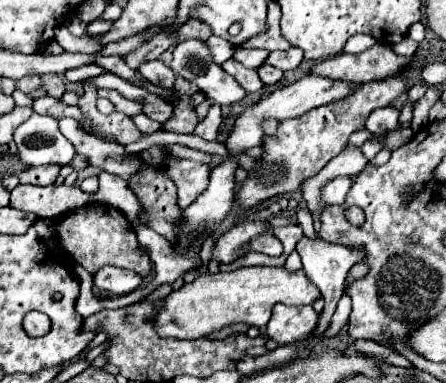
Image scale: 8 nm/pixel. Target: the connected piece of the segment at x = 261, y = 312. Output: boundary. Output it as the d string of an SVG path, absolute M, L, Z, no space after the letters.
M253 266L253 268L239 268L233 272L219 272L215 276L203 274L199 276L193 284L183 284L181 290L173 290L165 298L165 306L157 308L159 314L155 318L157 334L161 336L173 336L173 338L203 338L205 334L219 330L229 324L249 324L263 328L267 326L273 306L275 304L287 304L287 306L311 306L315 300L321 298L321 290L305 276L303 270L289 272L287 268L277 268L277 266Z

